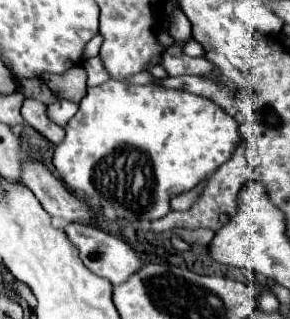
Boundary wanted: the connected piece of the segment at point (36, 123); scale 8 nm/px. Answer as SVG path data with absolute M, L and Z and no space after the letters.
M24 99L24 103L22 103L22 117L24 117L24 121L28 125L32 125L36 131L40 131L52 143L58 145L64 139L64 127L58 127L48 117L48 107L42 101Z

